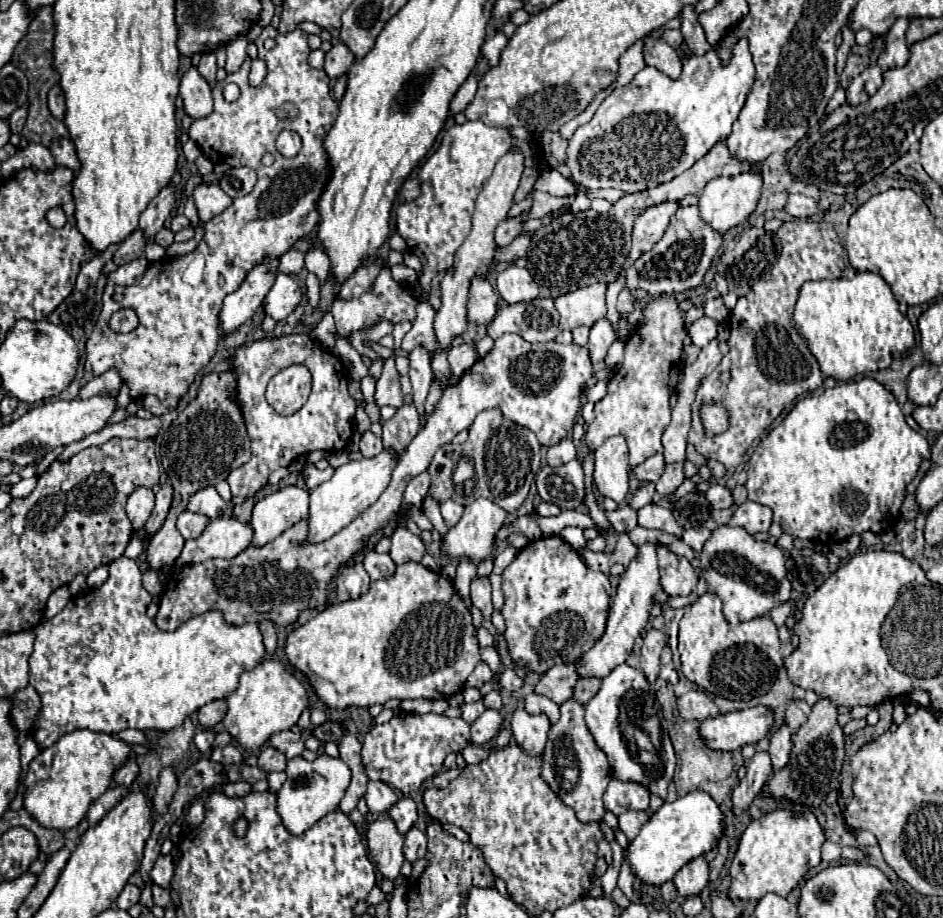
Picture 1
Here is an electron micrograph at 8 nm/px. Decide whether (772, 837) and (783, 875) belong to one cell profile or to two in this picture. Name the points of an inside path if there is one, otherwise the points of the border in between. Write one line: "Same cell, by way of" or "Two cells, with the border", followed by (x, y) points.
Same cell, by way of (779, 852)

